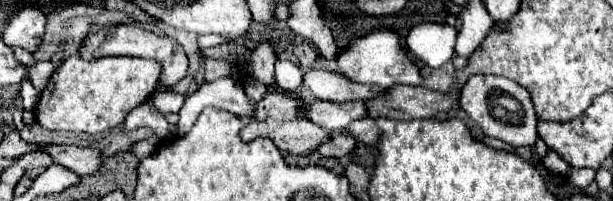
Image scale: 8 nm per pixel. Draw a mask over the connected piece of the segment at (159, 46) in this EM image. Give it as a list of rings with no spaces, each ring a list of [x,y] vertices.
[[[118,24],[118,26],[106,26],[96,28],[88,38],[84,40],[80,48],[80,56],[84,60],[94,60],[102,56],[138,56],[138,58],[152,58],[162,64],[162,76],[160,84],[166,88],[172,88],[176,82],[180,82],[188,72],[188,56],[184,54],[182,46],[168,36],[156,36],[152,32],[146,32],[138,28],[136,24]]]

